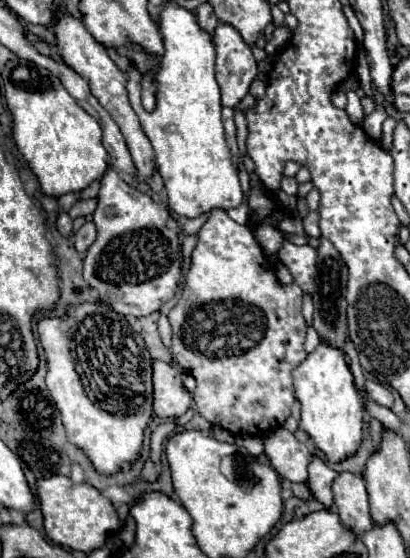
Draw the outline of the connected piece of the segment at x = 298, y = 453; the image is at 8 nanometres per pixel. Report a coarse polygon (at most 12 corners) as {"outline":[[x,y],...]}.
{"outline":[[285,428],[265,440],[281,478],[307,482],[307,448]]}

